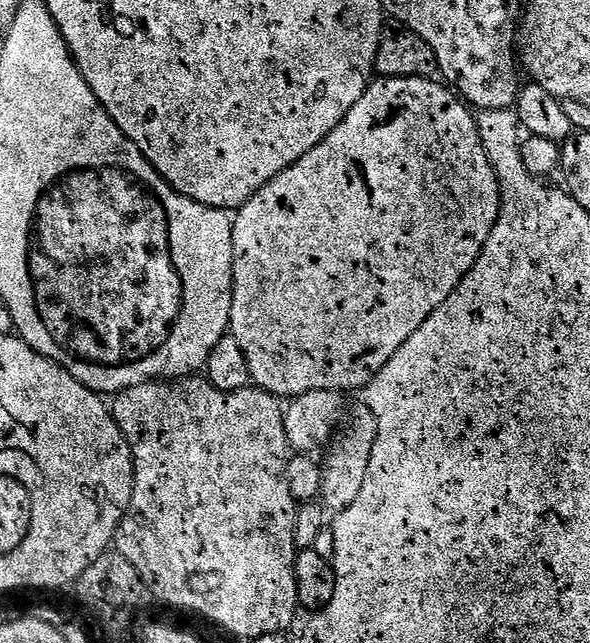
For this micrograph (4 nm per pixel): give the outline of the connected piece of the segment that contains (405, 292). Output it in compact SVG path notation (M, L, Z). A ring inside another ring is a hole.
M389 76L387 78L373 79L372 83L368 85L368 88L362 94L362 98L358 98L358 102L354 102L350 114L346 114L346 118L318 147L310 150L310 154L303 156L299 164L290 166L282 174L278 174L278 178L266 182L266 186L262 186L262 190L258 190L258 194L251 196L248 199L248 203L241 206L235 213L232 221L232 309L230 310L230 335L238 342L238 346L242 346L242 354L246 354L246 362L250 366L252 384L255 387L262 388L277 398L295 398L302 394L310 394L314 390L334 390L335 392L343 392L345 394L351 394L351 392L359 393L384 369L386 362L390 362L390 358L394 358L394 354L408 341L410 334L414 334L414 330L418 330L418 326L422 326L422 322L426 322L426 318L430 318L430 314L434 314L434 310L438 310L438 306L442 306L442 302L446 302L446 298L450 298L450 294L462 282L464 275L471 270L474 262L482 254L486 238L490 238L490 234L500 217L499 178L497 178L496 174L486 174L486 164L482 164L484 160L470 160L470 156L480 156L482 158L482 154L470 154L470 142L476 142L476 144L482 142L482 138L478 134L476 121L477 117L470 111L469 105L451 87L445 86L439 79L422 76L415 76L414 78L394 78ZM460 136L464 136L464 142L466 142L464 148L460 144ZM456 152L464 158L462 168L456 168ZM456 170L464 170L462 176L466 176L466 180L456 180Z

